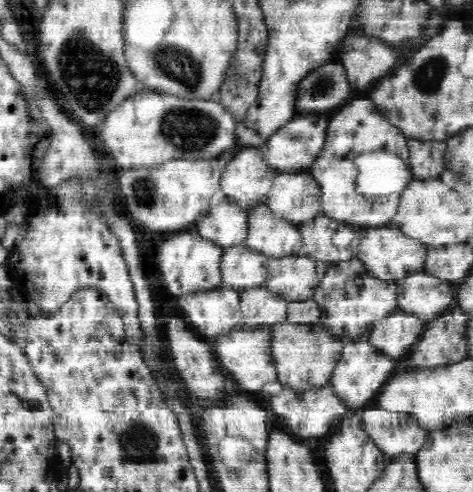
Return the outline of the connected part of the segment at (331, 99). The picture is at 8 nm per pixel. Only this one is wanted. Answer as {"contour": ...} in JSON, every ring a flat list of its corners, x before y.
{"contour":[[336,57,300,80,295,108,308,110,310,114,331,114,352,96,343,63]]}

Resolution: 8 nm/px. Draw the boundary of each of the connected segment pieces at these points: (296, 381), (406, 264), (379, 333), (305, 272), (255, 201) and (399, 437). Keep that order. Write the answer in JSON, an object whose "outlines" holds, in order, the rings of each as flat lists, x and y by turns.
{"outlines":[[[284,322,270,326,272,330,271,350,274,358,277,378,284,387,294,390,310,390,314,386,326,386,328,384,334,366,340,360,342,352,342,342,336,340,328,330,326,330,326,344,324,340,316,338,314,326,306,324,292,324]],[[376,228,376,230,360,230,356,244,356,256,364,262,364,267,375,278,396,282,412,276,414,272,424,270,426,262,426,246,416,238,404,236,398,228]],[[396,311,377,320,373,326,370,344,390,358,398,358,408,352,427,330,427,322,423,319]],[[304,253,282,258,269,257,264,286,288,302,311,300,329,265]],[[244,148,223,168,219,185,227,199,232,200,244,210,248,210,264,203,271,191,274,179,279,174,279,171,272,169,265,161,264,155,260,150]],[[370,406,362,414,362,421,367,433,387,458,402,452,417,453,429,435,429,431,416,421,416,417,378,409,376,406]]]}

